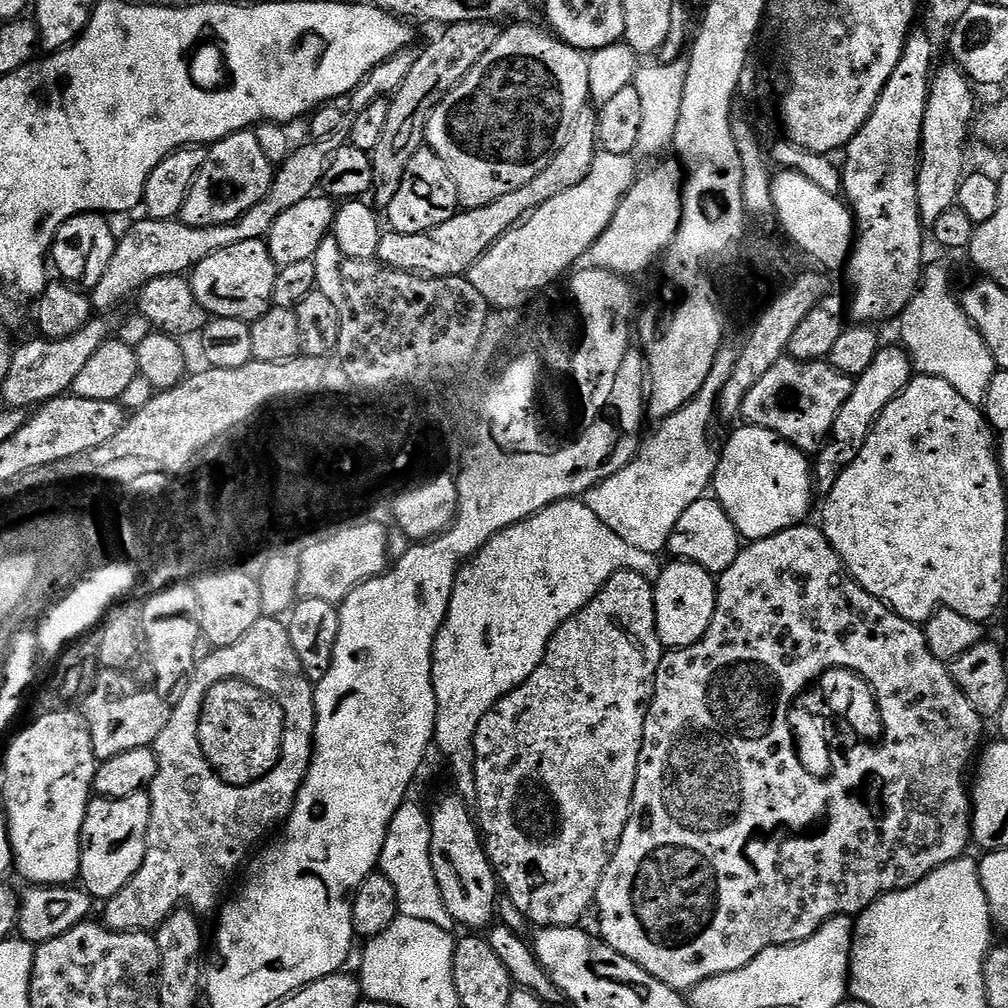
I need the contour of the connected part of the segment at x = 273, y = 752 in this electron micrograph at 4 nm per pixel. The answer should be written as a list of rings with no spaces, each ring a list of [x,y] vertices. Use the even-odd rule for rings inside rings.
[[[240,679],[215,683],[207,691],[199,718],[199,744],[208,765],[232,786],[250,785],[277,764],[285,734],[285,714],[276,699]]]

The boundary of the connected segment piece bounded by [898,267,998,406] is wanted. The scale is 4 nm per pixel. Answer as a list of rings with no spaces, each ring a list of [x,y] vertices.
[[[929,267],[923,273],[922,283],[908,304],[906,311],[898,317],[903,347],[912,358],[917,373],[942,378],[966,398],[966,402],[983,405],[990,382],[998,371],[983,334],[972,324],[964,312],[957,293],[952,293],[952,284],[940,268]]]

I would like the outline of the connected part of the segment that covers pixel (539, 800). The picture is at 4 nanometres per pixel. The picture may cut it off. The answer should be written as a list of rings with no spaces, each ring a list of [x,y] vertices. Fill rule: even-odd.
[[[619,572],[614,574],[614,578],[610,578],[610,582],[606,582],[606,586],[602,586],[602,590],[589,602],[585,608],[578,610],[578,614],[574,614],[561,628],[554,634],[554,638],[550,638],[546,654],[542,658],[542,662],[538,666],[538,670],[534,670],[534,674],[530,674],[530,678],[526,678],[526,682],[522,682],[522,686],[518,686],[513,692],[508,692],[493,706],[486,714],[486,718],[482,718],[482,722],[476,731],[476,737],[472,739],[472,749],[476,755],[476,778],[474,787],[476,787],[476,808],[474,804],[474,812],[478,817],[478,827],[482,833],[484,842],[484,850],[488,853],[488,860],[492,864],[492,868],[496,871],[496,879],[508,891],[508,896],[512,899],[512,904],[525,916],[528,920],[533,920],[536,926],[547,926],[550,928],[570,928],[581,923],[580,919],[587,914],[588,908],[593,907],[596,899],[596,891],[602,882],[602,874],[606,870],[606,866],[610,862],[610,858],[616,852],[618,842],[622,838],[622,834],[626,830],[626,822],[632,813],[632,799],[634,798],[634,782],[638,774],[638,754],[642,750],[642,738],[644,737],[644,723],[646,722],[646,714],[648,713],[648,705],[652,703],[652,694],[656,690],[656,675],[660,669],[660,663],[665,654],[665,647],[660,642],[660,635],[656,629],[656,607],[654,606],[654,584],[653,581],[647,580],[642,574],[637,572]]]

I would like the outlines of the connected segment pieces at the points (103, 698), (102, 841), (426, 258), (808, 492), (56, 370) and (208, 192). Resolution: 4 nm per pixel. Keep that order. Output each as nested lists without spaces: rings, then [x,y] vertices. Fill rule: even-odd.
[[[115,668],[103,669],[92,684],[92,691],[85,694],[82,701],[82,715],[88,725],[97,761],[126,754],[126,750],[152,748],[158,734],[162,734],[166,727],[170,705],[158,698],[155,690],[143,692],[128,676],[131,675]]]
[[[147,791],[135,792],[126,798],[92,798],[80,835],[80,878],[85,892],[100,902],[107,902],[142,866],[148,845],[150,798]]]
[[[589,106],[570,126],[570,134],[566,134],[566,142],[562,150],[550,158],[550,166],[542,170],[526,186],[518,186],[518,190],[510,190],[510,194],[502,194],[502,198],[494,198],[486,206],[464,208],[450,218],[450,222],[442,222],[442,226],[434,226],[434,230],[426,230],[422,234],[398,234],[391,230],[385,231],[378,242],[376,260],[387,268],[397,268],[403,272],[414,272],[421,276],[464,276],[506,234],[519,226],[538,206],[550,202],[573,186],[578,186],[586,174],[594,166],[594,158],[598,151],[597,109]]]
[[[743,426],[719,449],[711,491],[730,514],[745,541],[770,538],[809,519],[814,497],[814,468],[809,457],[774,430]]]
[[[104,318],[89,320],[78,334],[61,340],[45,340],[35,338],[29,344],[15,349],[12,354],[10,374],[6,374],[6,382],[2,385],[3,403],[10,408],[31,409],[33,406],[47,404],[58,396],[63,396],[71,389],[74,378],[94,358],[98,346],[102,346],[110,338],[108,324]],[[32,404],[32,405],[31,405]]]
[[[255,131],[236,132],[224,140],[217,140],[211,145],[208,161],[202,166],[186,194],[179,219],[186,226],[199,228],[234,222],[242,218],[242,214],[246,214],[250,206],[258,206],[258,202],[262,202],[271,188],[273,175],[274,165],[262,151]]]

